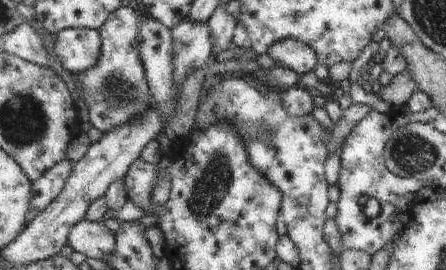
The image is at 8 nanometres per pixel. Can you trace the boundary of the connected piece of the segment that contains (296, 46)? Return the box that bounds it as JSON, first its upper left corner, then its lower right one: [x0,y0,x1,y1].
[266,37,318,76]

